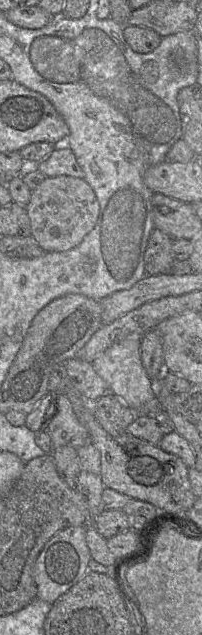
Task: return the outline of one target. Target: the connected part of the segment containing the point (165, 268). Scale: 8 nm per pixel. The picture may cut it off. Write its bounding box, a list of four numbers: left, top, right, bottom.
[144,228,176,275]

